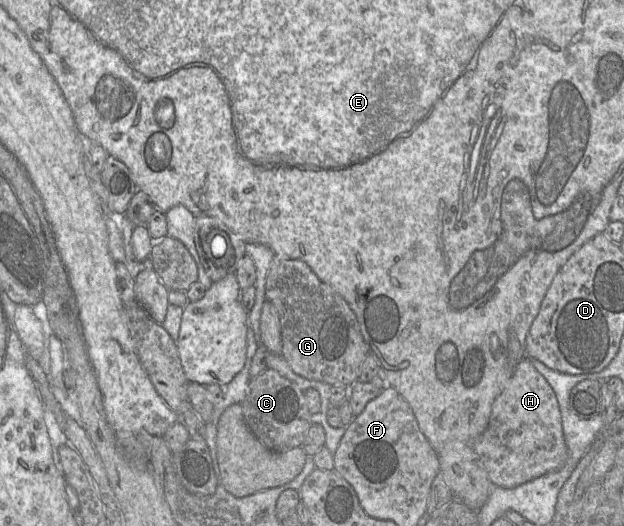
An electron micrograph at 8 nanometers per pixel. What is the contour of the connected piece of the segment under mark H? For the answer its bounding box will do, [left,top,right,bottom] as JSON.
[472,357,567,488]

